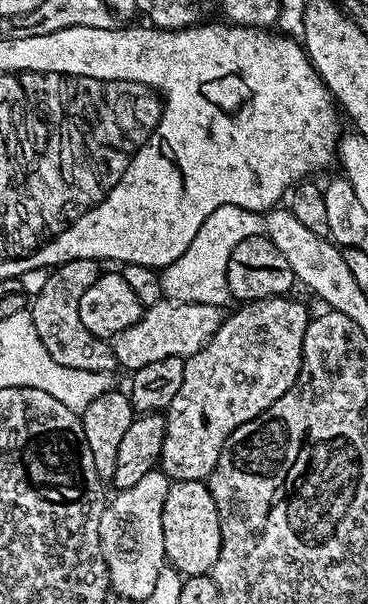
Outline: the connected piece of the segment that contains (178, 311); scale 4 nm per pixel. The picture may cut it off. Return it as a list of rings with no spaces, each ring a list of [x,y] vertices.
[[[163,297],[160,302],[143,310],[140,321],[136,321],[136,325],[128,325],[128,329],[124,329],[119,335],[113,336],[112,346],[118,367],[122,369],[127,367],[127,372],[133,373],[144,369],[144,365],[152,365],[152,361],[164,361],[164,357],[180,357],[187,360],[200,349],[204,349],[204,345],[208,345],[208,341],[222,324],[223,318],[224,311],[221,306],[177,303]]]

